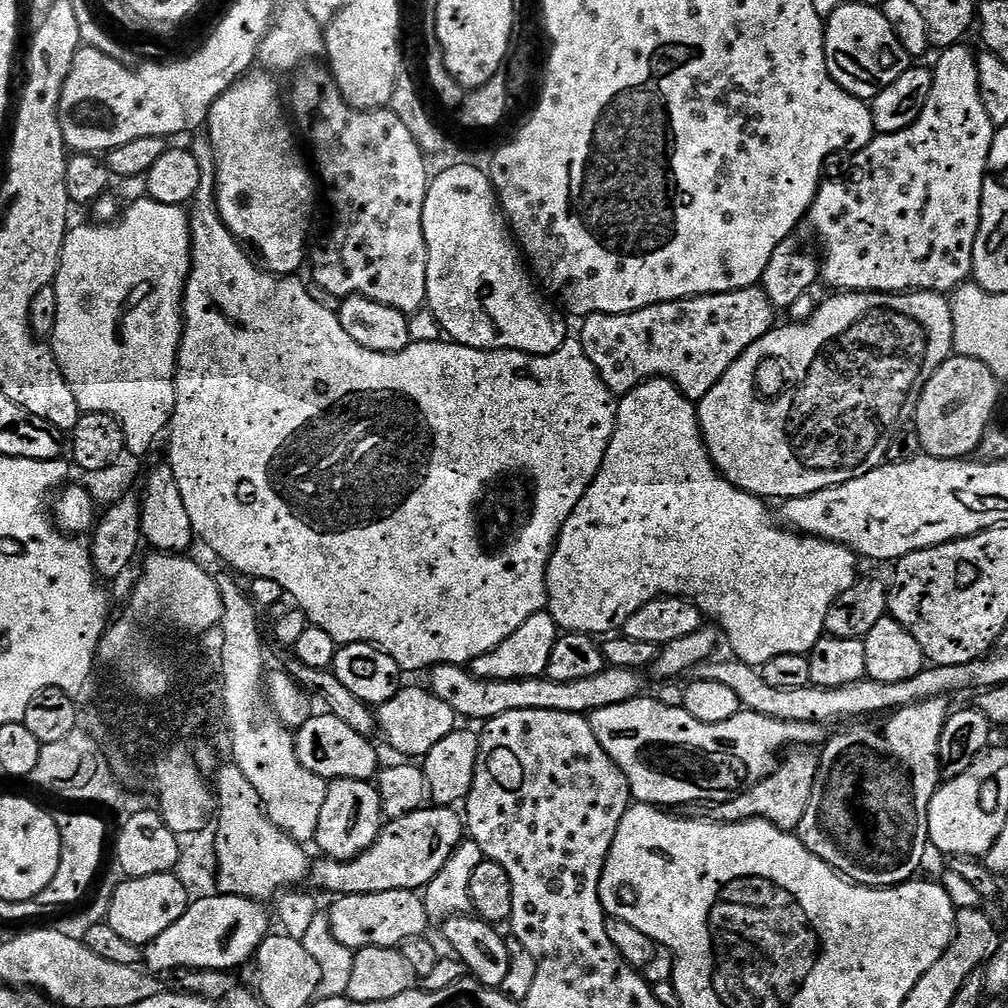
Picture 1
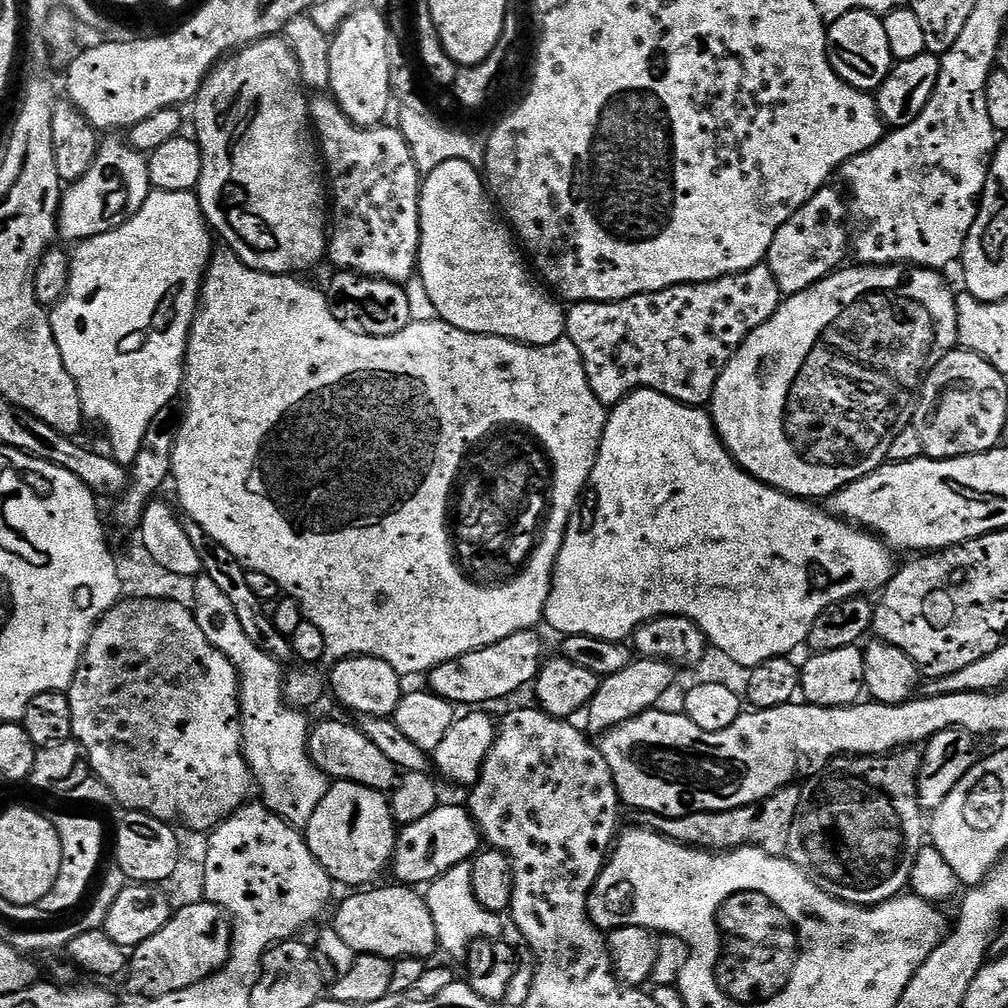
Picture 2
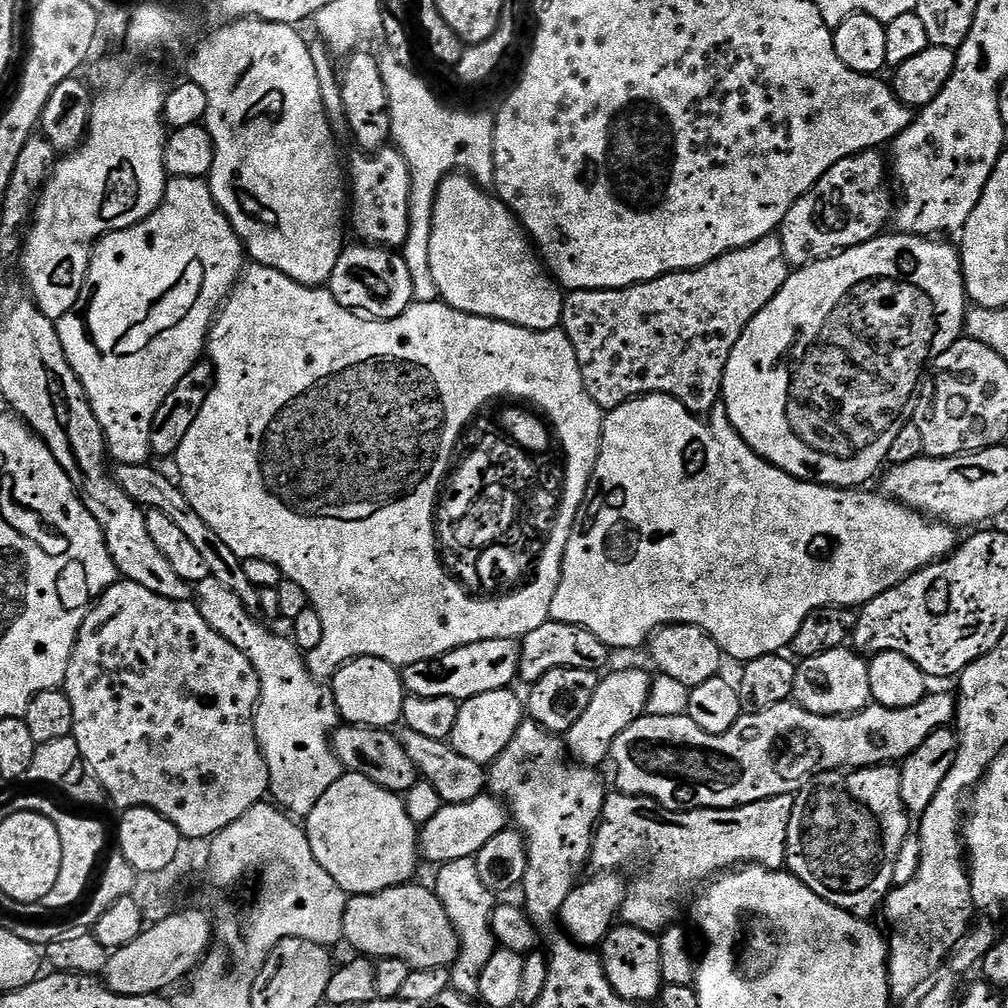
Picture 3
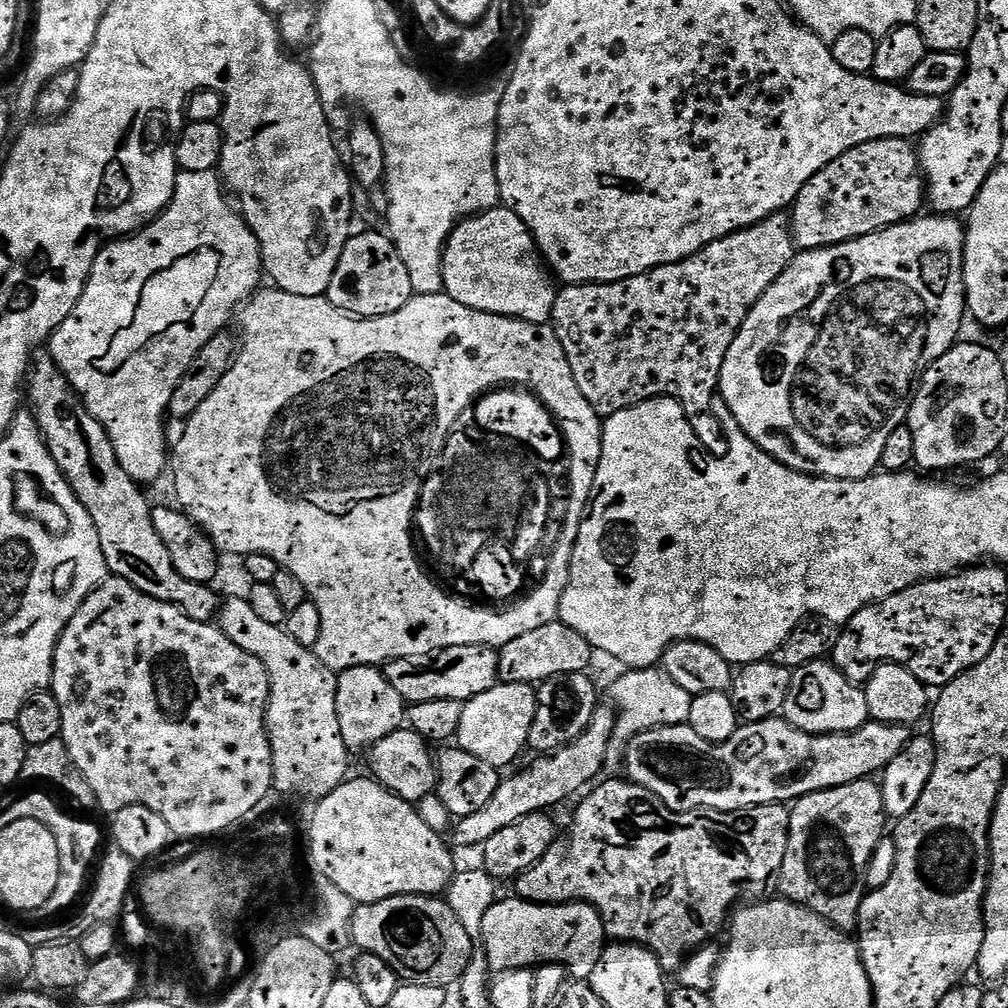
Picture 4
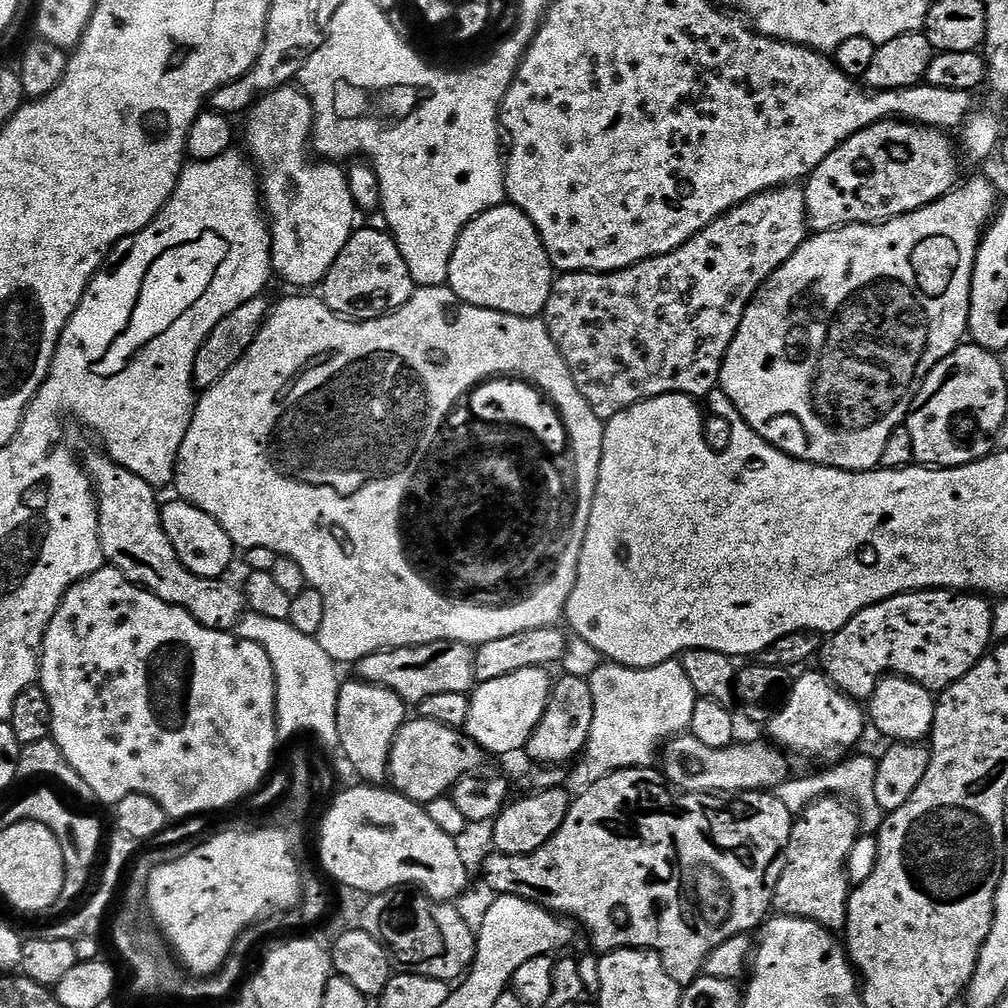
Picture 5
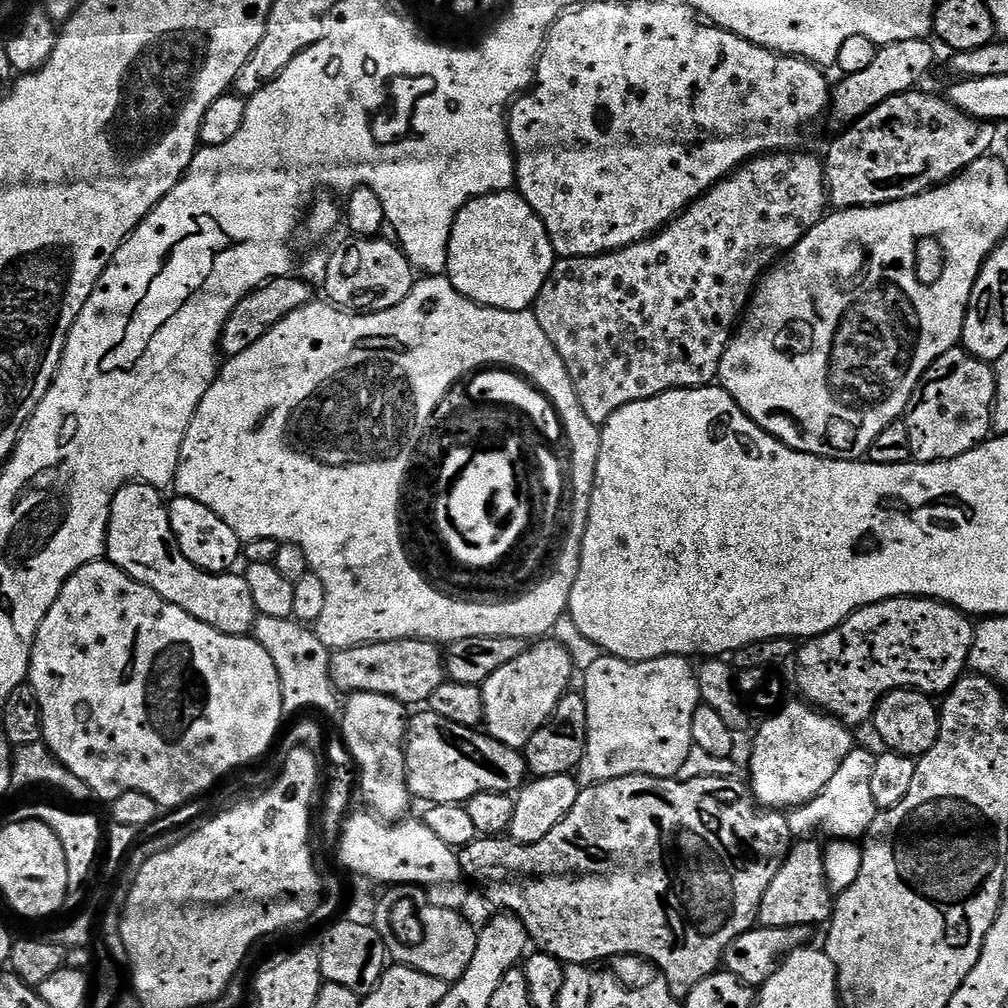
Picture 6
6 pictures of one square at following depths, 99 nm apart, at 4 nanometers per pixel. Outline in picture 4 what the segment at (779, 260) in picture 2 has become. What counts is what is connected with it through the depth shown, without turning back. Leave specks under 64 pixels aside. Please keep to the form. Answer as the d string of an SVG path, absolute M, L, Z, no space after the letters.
M898 138L866 142L818 170L790 208L795 247L829 248L919 217L926 204L926 181L918 174L917 149L910 145Z

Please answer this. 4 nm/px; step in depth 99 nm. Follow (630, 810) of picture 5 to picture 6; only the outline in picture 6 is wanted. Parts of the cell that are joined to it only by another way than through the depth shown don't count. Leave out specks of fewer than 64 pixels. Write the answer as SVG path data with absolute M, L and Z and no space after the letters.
M623 776L601 784L590 784L581 787L574 810L570 810L570 814L566 814L566 818L562 818L562 822L558 822L558 826L554 826L542 842L517 844L511 838L477 838L474 843L459 849L460 869L469 881L480 880L479 887L492 905L520 919L528 932L529 941L539 951L558 958L563 965L596 966L599 960L608 960L611 956L641 956L660 967L659 975L664 983L682 1002L690 990L702 982L702 978L711 976L721 967L724 951L730 942L734 942L736 936L749 932L757 923L762 894L766 894L770 882L774 882L774 874L778 874L784 865L794 840L787 815L780 810L758 806L751 787L741 780L727 780L724 776L696 776L689 784L683 784L680 778Z

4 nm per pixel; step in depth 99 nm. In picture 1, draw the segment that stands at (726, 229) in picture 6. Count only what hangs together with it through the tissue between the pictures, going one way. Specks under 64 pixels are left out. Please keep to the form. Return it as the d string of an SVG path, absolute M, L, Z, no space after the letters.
M763 287L730 290L705 296L691 296L685 300L671 300L654 306L646 306L642 310L634 310L626 314L598 314L583 317L578 333L582 350L586 350L586 358L594 362L594 370L602 378L602 382L617 397L623 398L645 380L659 378L669 380L679 392L690 401L698 402L714 388L730 370L730 366L758 338L771 332L774 309L770 298Z

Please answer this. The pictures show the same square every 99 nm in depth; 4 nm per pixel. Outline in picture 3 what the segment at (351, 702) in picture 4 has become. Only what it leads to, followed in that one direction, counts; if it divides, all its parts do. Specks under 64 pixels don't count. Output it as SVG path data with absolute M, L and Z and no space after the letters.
M363 656L343 664L330 681L330 691L345 725L388 730L401 723L406 699L402 672L382 658Z

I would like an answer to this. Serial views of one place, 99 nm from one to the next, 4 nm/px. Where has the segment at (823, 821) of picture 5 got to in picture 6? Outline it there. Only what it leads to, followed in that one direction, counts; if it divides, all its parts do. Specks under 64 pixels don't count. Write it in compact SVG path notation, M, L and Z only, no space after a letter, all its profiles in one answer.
M800 838L791 845L789 854L784 860L784 865L774 874L774 882L762 894L758 924L761 928L807 928L812 924L827 925L832 918L832 905L834 893L828 886L828 878L824 874L824 848L815 844L815 839Z

